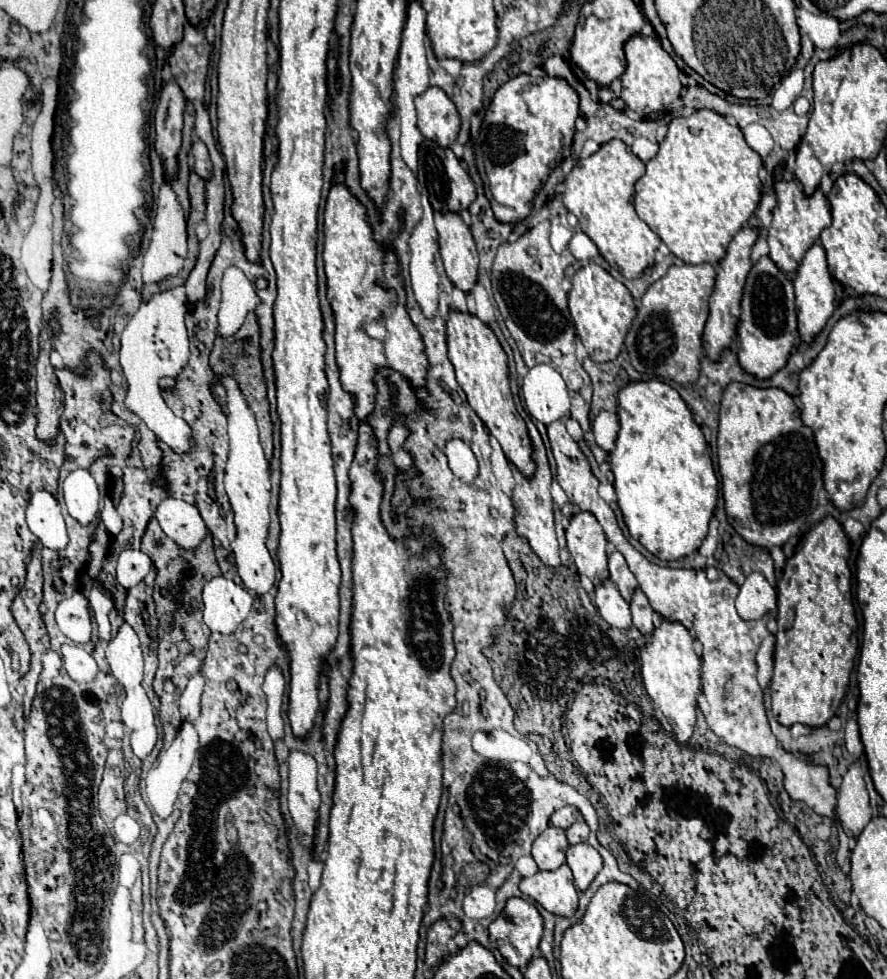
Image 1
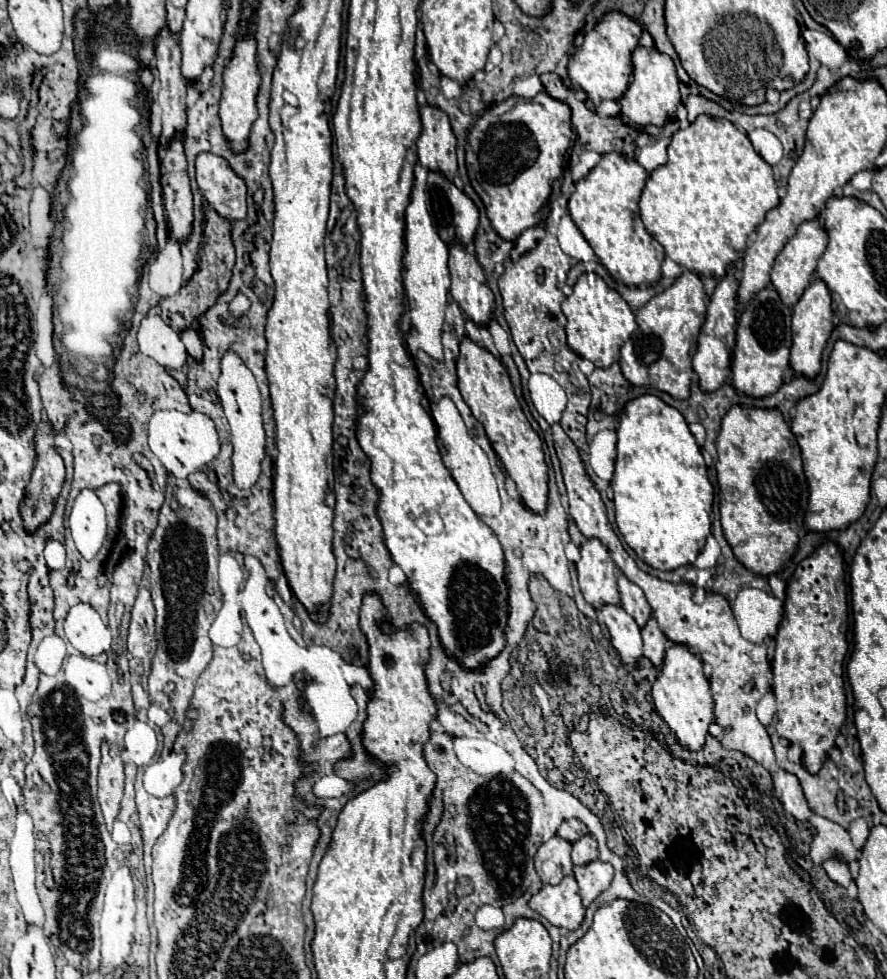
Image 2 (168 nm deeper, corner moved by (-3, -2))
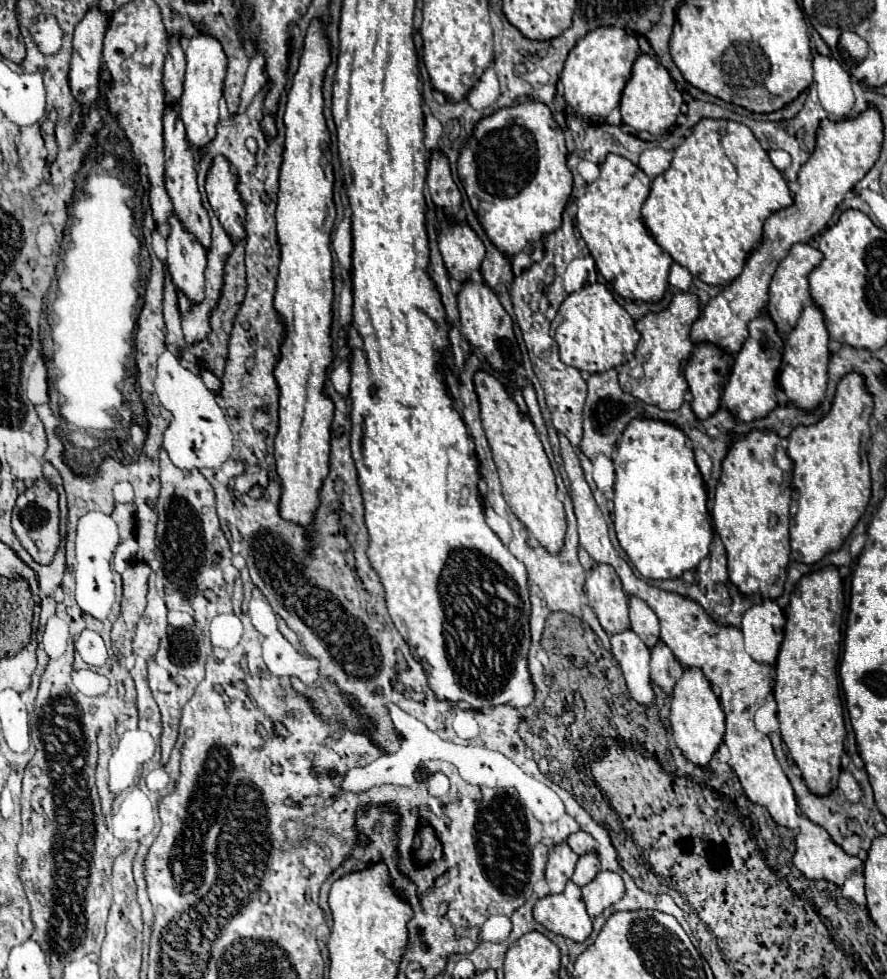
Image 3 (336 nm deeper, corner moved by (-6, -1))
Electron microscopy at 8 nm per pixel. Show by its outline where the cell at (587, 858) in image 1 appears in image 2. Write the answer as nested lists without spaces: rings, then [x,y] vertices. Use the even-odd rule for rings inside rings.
[[[594,860],[586,866],[574,866],[574,878],[580,886],[582,906],[588,908],[612,882],[614,868],[606,862]]]

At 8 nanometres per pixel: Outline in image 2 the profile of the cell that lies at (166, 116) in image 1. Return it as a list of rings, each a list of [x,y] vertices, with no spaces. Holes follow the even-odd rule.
[[[174,140],[162,156],[164,166],[164,214],[170,224],[170,232],[178,244],[186,244],[192,234],[194,204],[190,192],[190,180],[186,174],[184,144]]]

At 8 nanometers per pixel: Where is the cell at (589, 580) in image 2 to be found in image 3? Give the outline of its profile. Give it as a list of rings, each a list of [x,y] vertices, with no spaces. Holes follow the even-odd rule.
[[[597,563],[587,573],[585,593],[591,609],[607,633],[619,633],[629,627],[627,595],[611,565]]]

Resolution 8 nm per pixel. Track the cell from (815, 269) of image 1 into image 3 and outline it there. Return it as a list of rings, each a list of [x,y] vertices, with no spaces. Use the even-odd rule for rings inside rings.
[[[817,305],[803,309],[797,325],[789,333],[783,351],[783,363],[779,369],[779,383],[789,401],[801,409],[813,409],[825,399],[827,387],[827,361],[829,361],[829,331],[825,329],[825,317]]]

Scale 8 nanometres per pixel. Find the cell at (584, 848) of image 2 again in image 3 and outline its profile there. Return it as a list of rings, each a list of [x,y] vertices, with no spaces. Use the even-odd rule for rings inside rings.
[[[589,851],[585,855],[579,857],[577,861],[577,867],[575,867],[575,875],[573,875],[573,883],[583,887],[587,885],[597,873],[601,871],[601,863],[599,863],[599,857],[595,851]]]

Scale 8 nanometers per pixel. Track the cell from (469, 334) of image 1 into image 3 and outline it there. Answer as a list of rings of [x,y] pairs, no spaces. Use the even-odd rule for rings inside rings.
[[[483,369],[473,375],[475,393],[481,407],[481,423],[493,451],[493,461],[499,471],[503,497],[511,505],[513,513],[527,527],[527,531],[549,551],[559,553],[565,537],[565,511],[557,497],[555,475],[551,463],[543,451],[541,439],[527,415],[519,411],[515,399],[507,393],[503,381]]]

